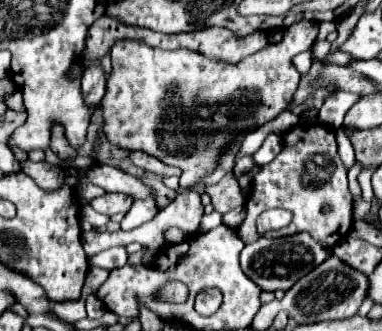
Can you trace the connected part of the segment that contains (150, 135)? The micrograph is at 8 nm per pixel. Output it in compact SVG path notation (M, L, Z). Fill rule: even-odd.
M301 20L291 24L283 40L277 44L267 44L263 50L243 58L237 64L201 56L201 52L193 50L163 50L153 48L149 44L141 44L141 40L119 40L111 48L111 76L107 80L105 96L101 100L103 110L103 134L109 144L125 148L125 150L143 150L159 158L169 166L177 166L183 170L181 174L181 188L193 188L205 176L209 176L223 156L229 144L207 144L197 142L187 156L171 156L159 144L159 132L163 130L161 118L171 108L181 114L185 110L193 110L197 104L217 106L229 100L243 102L243 132L249 128L259 128L271 120L275 120L281 112L287 110L289 96L295 94L299 88L299 72L289 62L295 54L309 50L311 42L315 42L319 32L317 22ZM177 86L177 92L167 98L167 88Z

